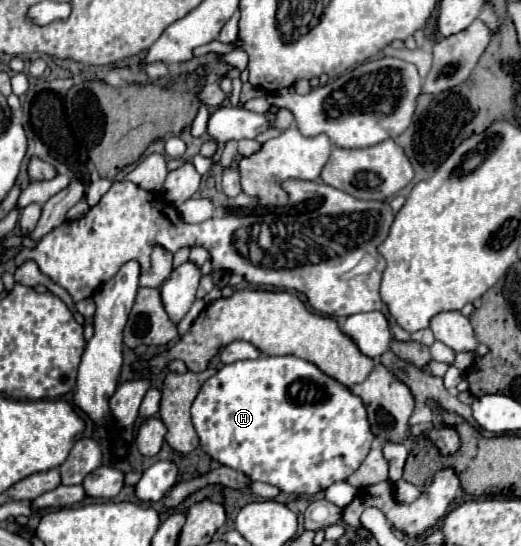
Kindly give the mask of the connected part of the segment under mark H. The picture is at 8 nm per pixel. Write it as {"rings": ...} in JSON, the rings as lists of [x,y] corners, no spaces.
{"rings":[[[260,356],[226,364],[200,388],[192,404],[192,424],[202,450],[220,464],[244,472],[252,480],[270,482],[288,494],[302,496],[346,480],[362,464],[374,440],[362,400],[314,364],[296,356]]]}

